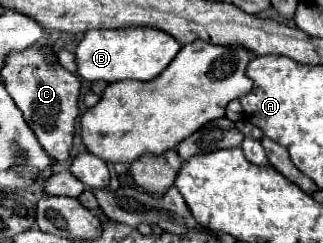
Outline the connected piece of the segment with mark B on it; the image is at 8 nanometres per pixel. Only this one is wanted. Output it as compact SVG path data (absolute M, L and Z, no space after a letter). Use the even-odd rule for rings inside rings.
M127 27L127 29L93 29L87 31L75 49L77 75L85 81L115 83L123 79L151 81L155 79L179 53L181 45L163 31L153 27Z

